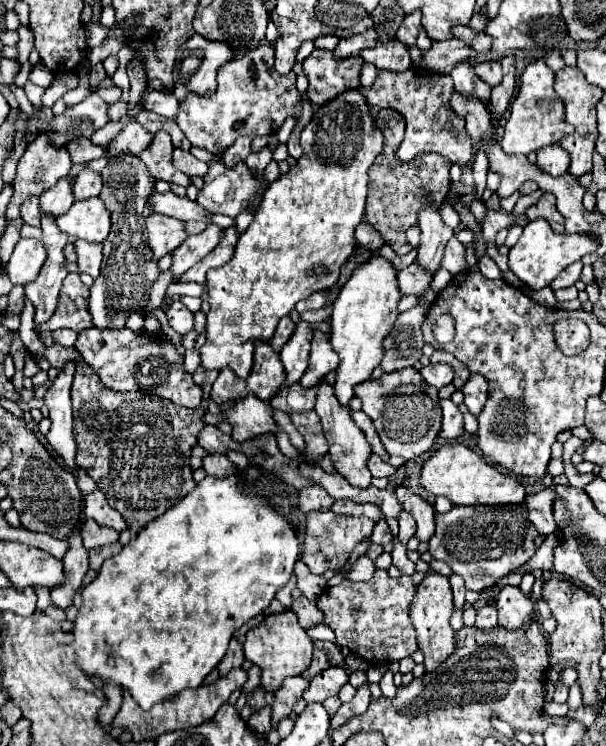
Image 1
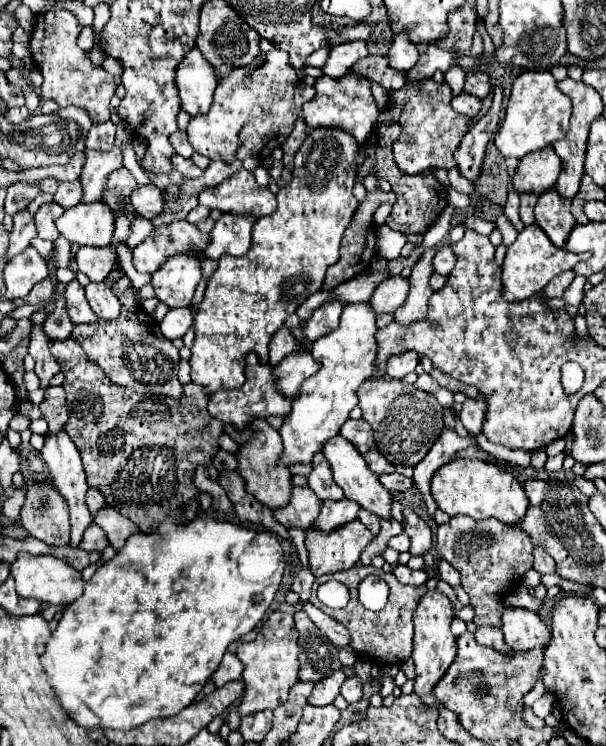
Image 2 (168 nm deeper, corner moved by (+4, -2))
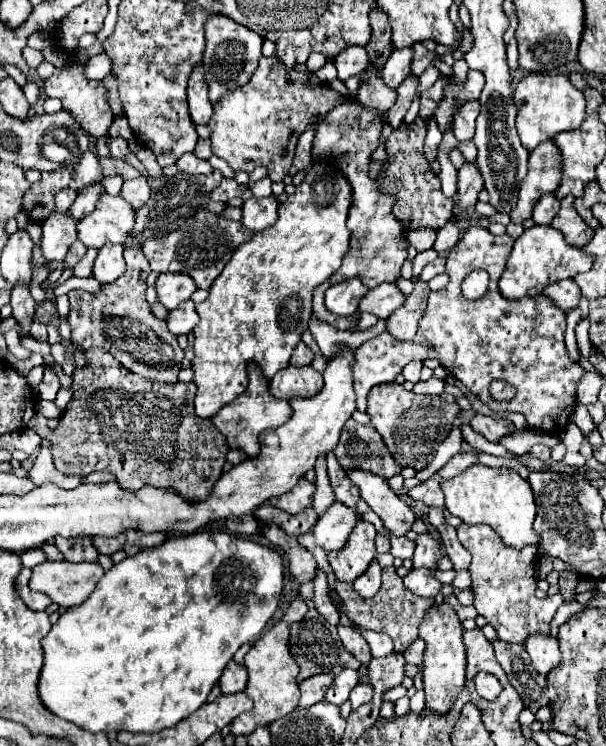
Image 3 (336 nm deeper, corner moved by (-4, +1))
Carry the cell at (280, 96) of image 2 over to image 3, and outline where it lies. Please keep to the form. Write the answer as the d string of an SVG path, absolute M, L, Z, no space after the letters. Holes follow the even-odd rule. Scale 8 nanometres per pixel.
M276 55L260 57L252 79L226 93L214 107L214 115L208 123L212 129L212 151L234 171L242 169L250 173L254 167L262 165L268 169L268 177L274 183L282 181L292 165L298 137L310 123L320 123L340 101L344 101L342 95L316 77L312 79L312 75L306 77L304 73L280 65Z

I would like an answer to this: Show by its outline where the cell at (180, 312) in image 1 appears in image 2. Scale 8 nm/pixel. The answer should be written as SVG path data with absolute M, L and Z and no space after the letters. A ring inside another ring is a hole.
M172 308L160 322L160 330L168 340L182 338L190 326L192 326L190 308Z

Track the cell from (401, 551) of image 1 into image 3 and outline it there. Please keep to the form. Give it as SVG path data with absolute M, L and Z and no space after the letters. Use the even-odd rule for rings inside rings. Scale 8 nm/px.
M412 569L408 577L404 577L404 585L418 597L430 597L430 599L434 599L442 589L442 583L434 577L434 571L430 569Z

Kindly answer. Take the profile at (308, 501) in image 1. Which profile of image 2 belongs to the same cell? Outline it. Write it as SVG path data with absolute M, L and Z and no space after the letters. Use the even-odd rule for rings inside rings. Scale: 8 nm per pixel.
M294 488L288 506L276 510L274 516L284 526L298 526L306 530L320 514L320 508L322 500L310 488Z

